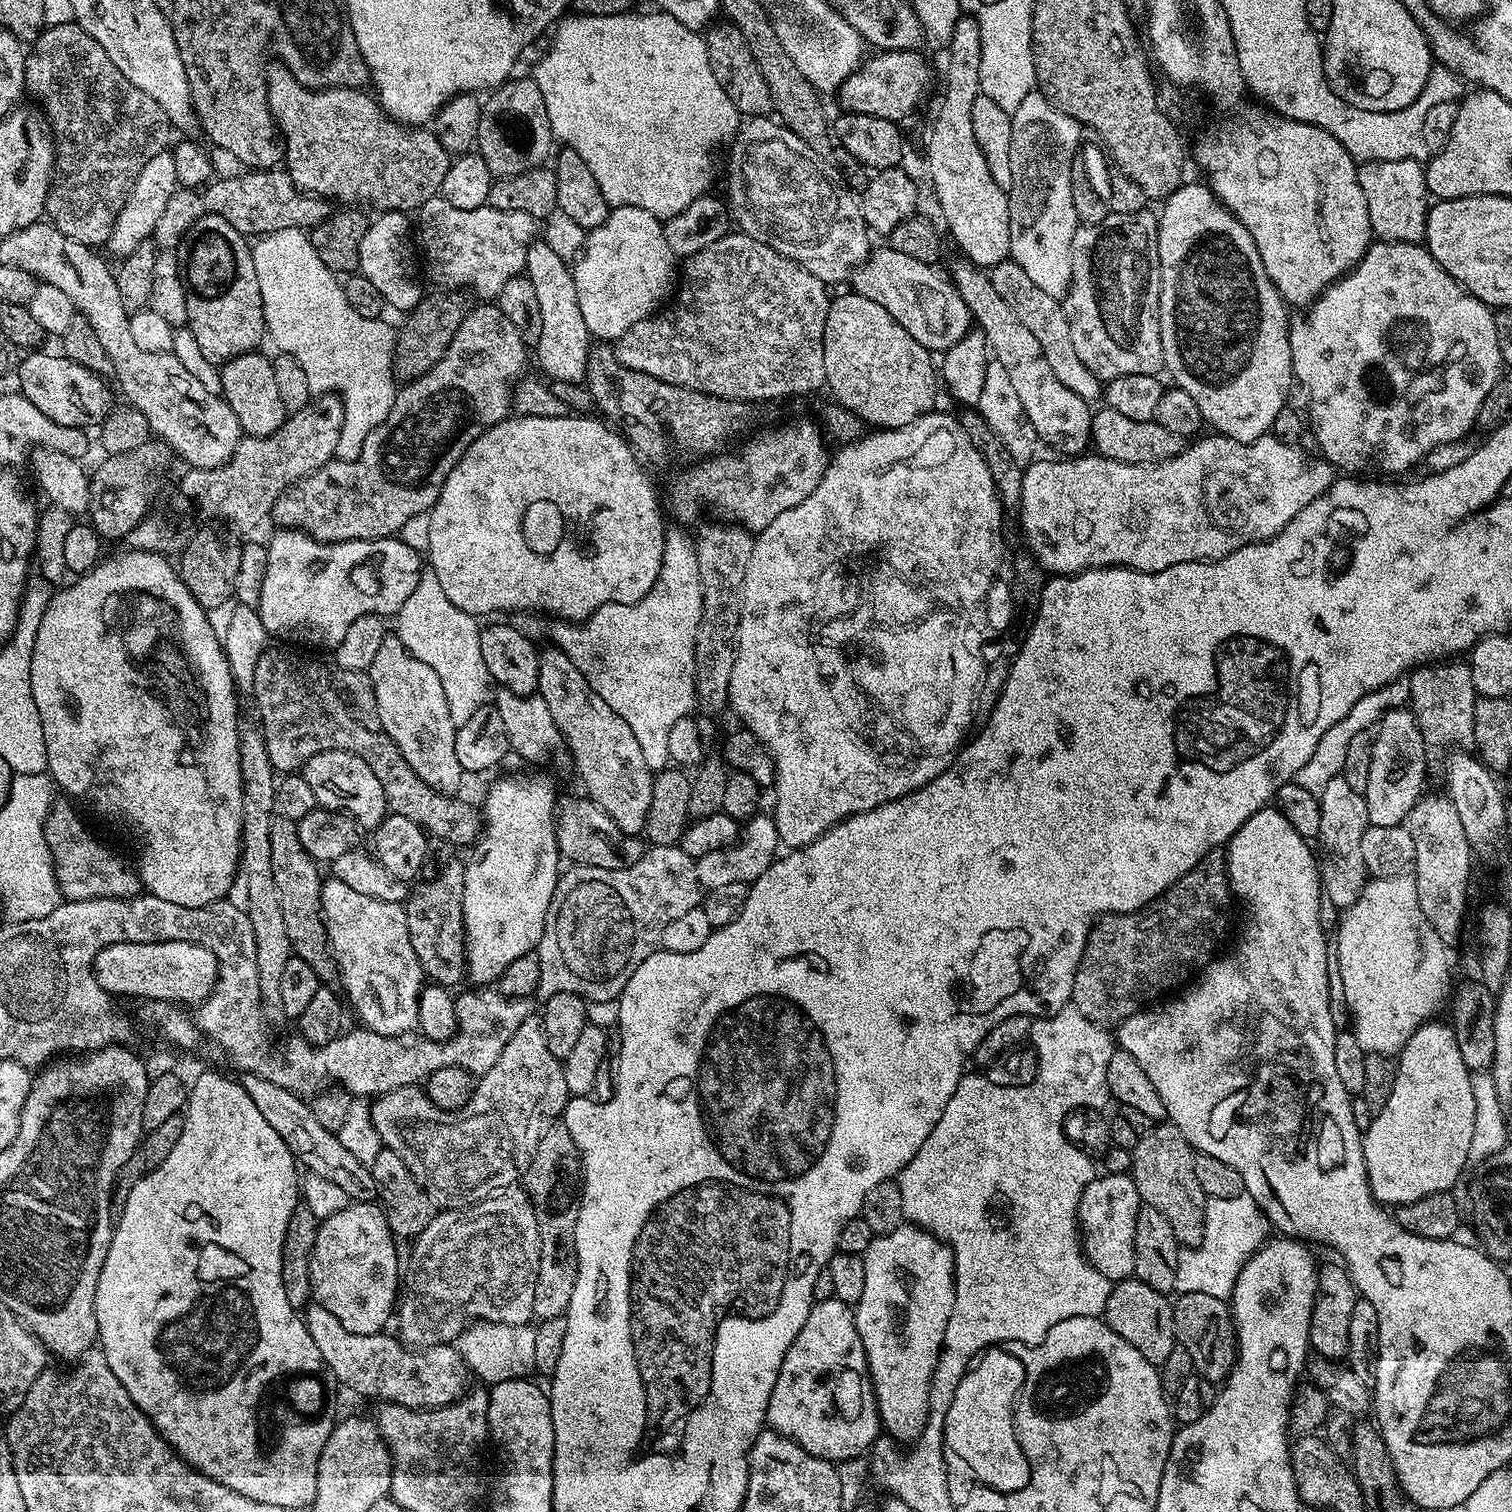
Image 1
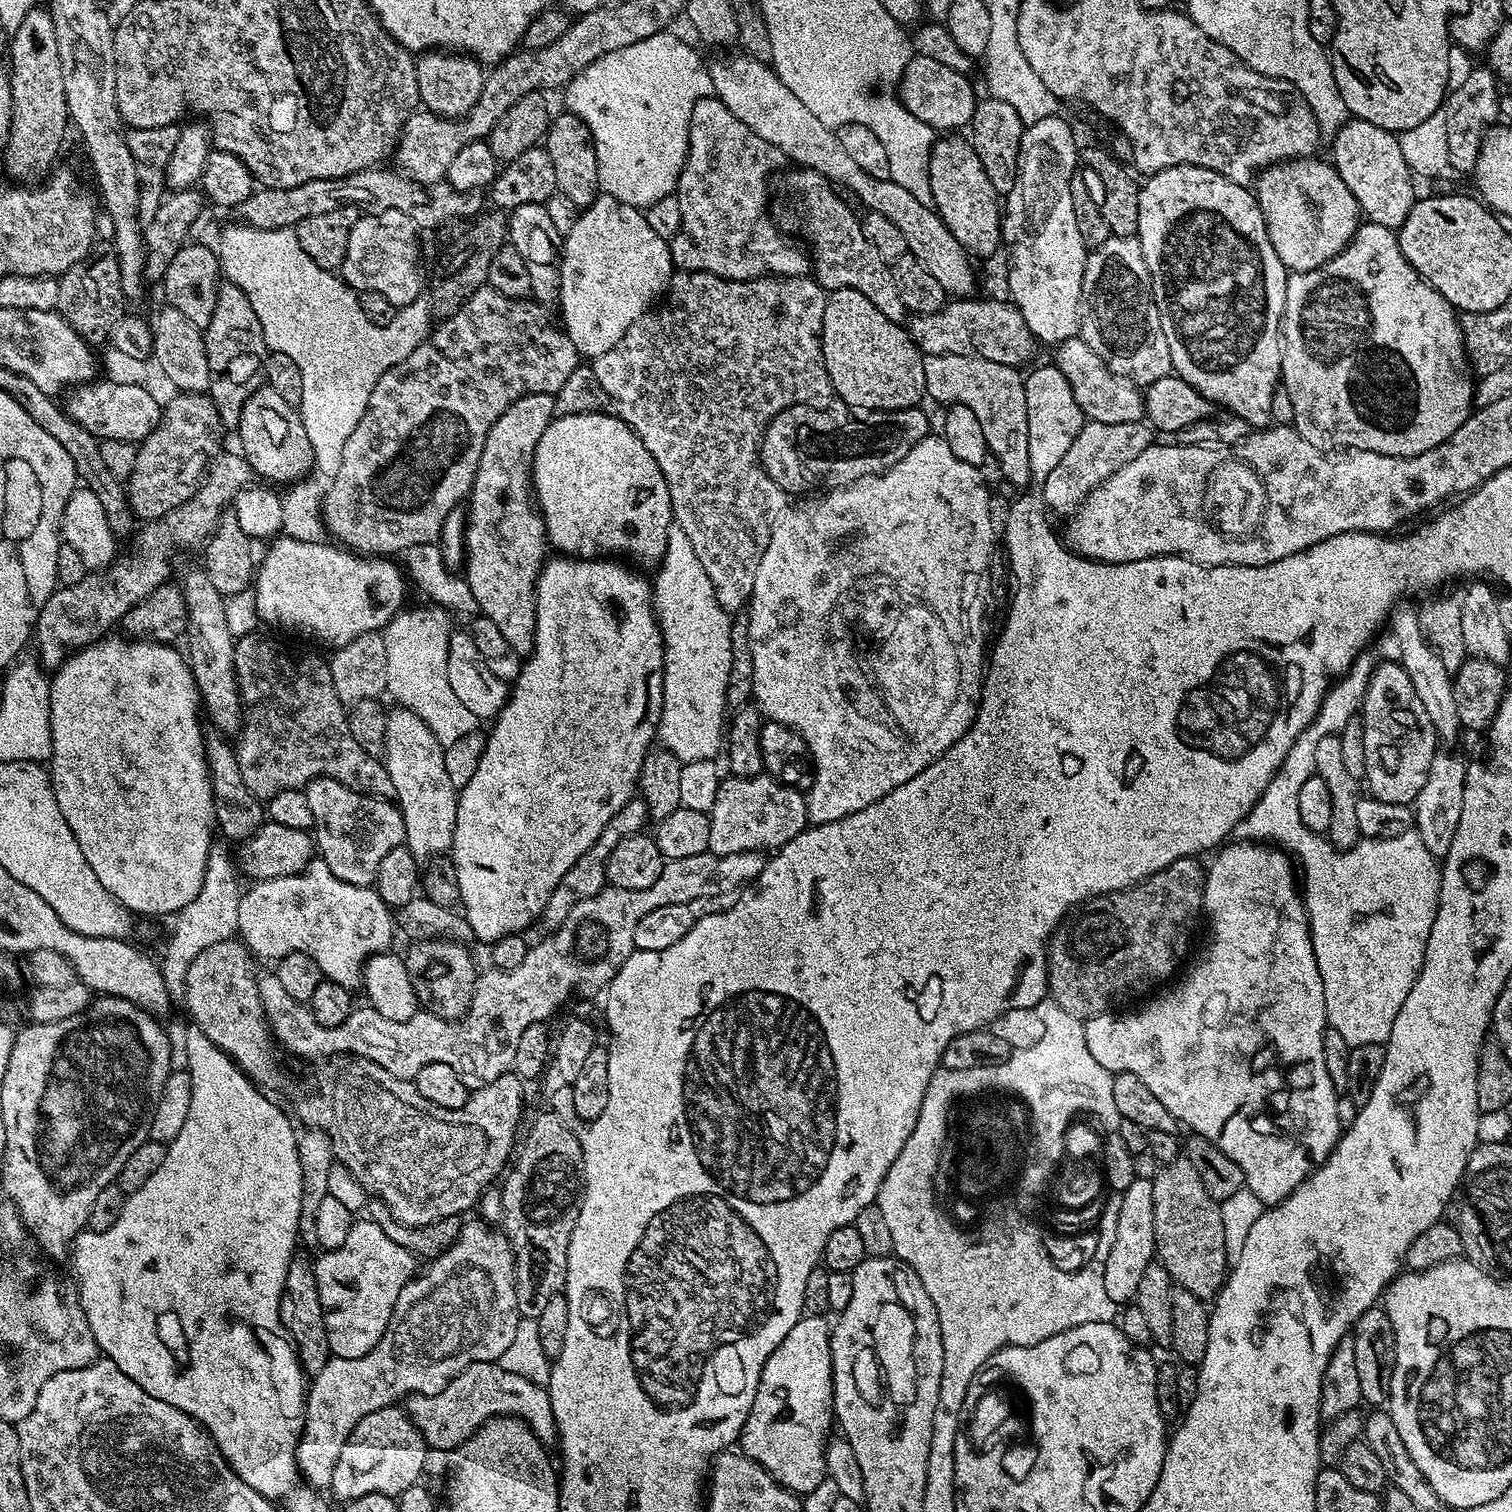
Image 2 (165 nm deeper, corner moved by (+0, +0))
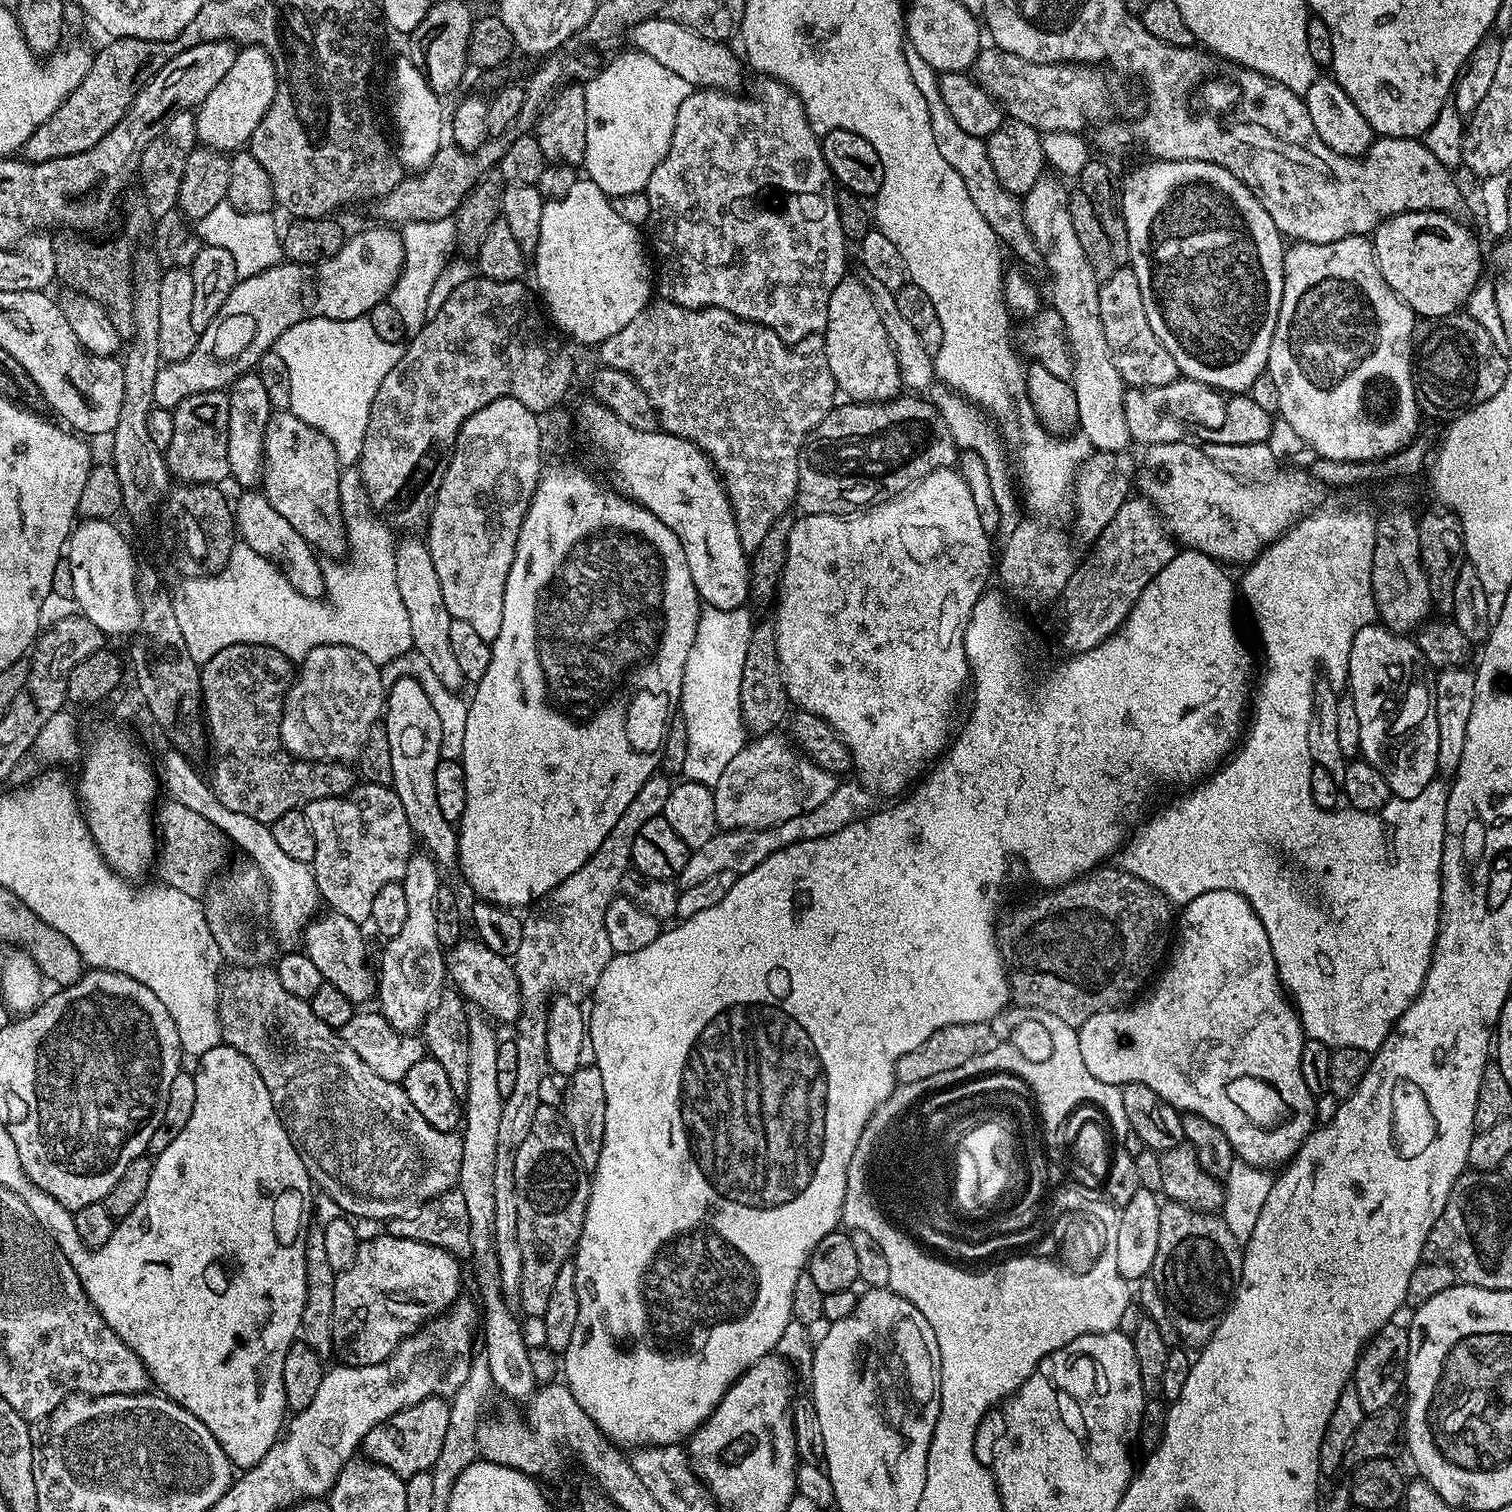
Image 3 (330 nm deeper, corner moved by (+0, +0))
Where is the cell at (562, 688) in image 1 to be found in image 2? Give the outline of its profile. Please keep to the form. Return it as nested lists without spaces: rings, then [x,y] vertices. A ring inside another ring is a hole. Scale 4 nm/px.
[[[531,392],[518,398],[518,402],[511,404],[506,414],[502,414],[502,418],[490,426],[490,434],[486,434],[486,446],[482,446],[482,458],[478,462],[472,490],[466,497],[463,579],[468,582],[471,593],[477,599],[482,615],[490,618],[490,622],[502,630],[506,642],[510,642],[510,646],[514,646],[522,658],[532,653],[536,633],[536,582],[546,563],[544,519],[540,517],[530,487],[530,454],[538,446],[538,438],[542,438],[542,430],[546,430],[548,421],[556,416],[556,401],[557,397],[551,392]]]

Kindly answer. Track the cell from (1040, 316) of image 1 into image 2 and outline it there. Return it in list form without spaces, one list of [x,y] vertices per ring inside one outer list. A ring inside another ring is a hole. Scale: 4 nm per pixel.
[[[1079,335],[1055,345],[1054,352],[1054,365],[1070,384],[1074,400],[1081,408],[1085,421],[1141,422],[1145,419],[1141,389],[1126,378],[1111,372],[1106,362],[1102,362],[1102,358],[1098,358],[1098,354],[1094,354],[1094,350],[1090,350],[1090,346]]]

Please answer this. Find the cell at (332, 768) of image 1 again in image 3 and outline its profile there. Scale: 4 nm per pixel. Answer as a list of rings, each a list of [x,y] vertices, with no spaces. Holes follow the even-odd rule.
[[[357,783],[345,796],[331,796],[302,809],[314,834],[316,853],[310,865],[316,873],[321,901],[331,911],[364,926],[372,919],[374,894],[387,884],[399,884],[414,855],[414,837],[398,794],[387,784]]]

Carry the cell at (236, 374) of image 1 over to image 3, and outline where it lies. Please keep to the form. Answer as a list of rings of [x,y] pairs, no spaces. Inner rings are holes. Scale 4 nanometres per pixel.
[[[290,410],[273,411],[264,431],[263,496],[324,558],[340,558],[348,551],[339,502],[341,469],[338,454],[328,436],[302,422],[302,418]]]

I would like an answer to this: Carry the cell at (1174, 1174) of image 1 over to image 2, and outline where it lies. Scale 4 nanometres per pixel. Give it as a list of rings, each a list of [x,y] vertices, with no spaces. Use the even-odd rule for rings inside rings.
[[[1186,1158],[1157,1167],[1156,1177],[1151,1181],[1154,1190],[1154,1238],[1156,1239],[1155,1259],[1170,1274],[1173,1285],[1190,1290],[1199,1300],[1208,1302],[1219,1293],[1230,1271],[1226,1254],[1226,1232],[1222,1230],[1222,1214],[1217,1200],[1206,1194],[1198,1170],[1190,1166]]]

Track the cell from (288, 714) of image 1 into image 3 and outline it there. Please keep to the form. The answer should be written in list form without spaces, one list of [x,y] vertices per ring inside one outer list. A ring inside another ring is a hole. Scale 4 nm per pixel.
[[[261,644],[226,646],[226,650],[218,650],[214,658],[200,665],[202,719],[206,725],[206,740],[210,748],[212,744],[211,788],[218,802],[226,806],[226,810],[246,814],[249,818],[258,818],[258,822],[269,826],[287,811],[303,809],[305,804],[322,798],[345,796],[354,787],[353,769],[347,764],[301,760],[289,756],[283,750],[278,750],[281,693],[285,691],[286,685],[293,676],[293,661],[278,650]]]

